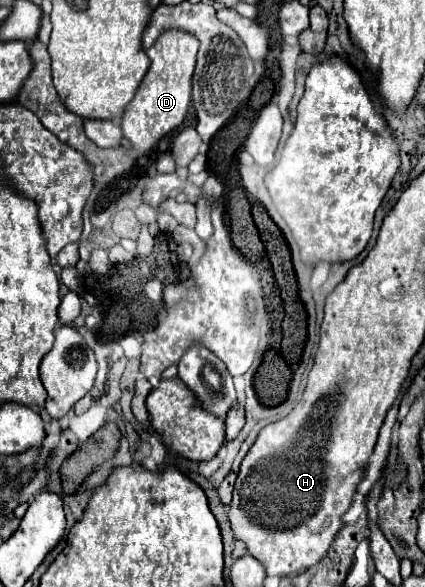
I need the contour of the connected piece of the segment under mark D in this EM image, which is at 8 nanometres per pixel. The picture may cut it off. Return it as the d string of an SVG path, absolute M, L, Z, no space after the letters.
M164 31L150 49L146 49L146 55L150 59L150 69L144 75L136 97L130 101L130 105L124 111L122 117L122 131L124 137L130 141L132 147L136 147L140 153L148 153L156 147L156 143L182 125L188 105L190 105L190 81L196 65L196 53L198 53L198 39L192 33L186 31Z

